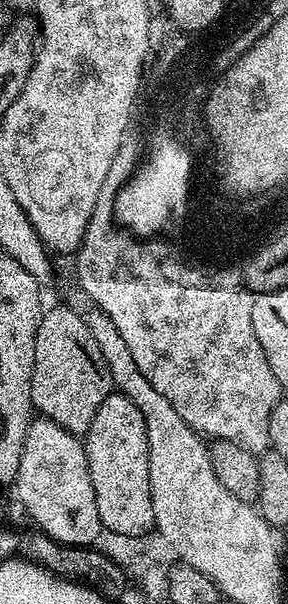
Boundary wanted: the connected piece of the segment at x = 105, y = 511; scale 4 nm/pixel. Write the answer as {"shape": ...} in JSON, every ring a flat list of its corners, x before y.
{"shape":[[112,393,100,405,83,442,102,528,133,535,154,530,151,481,147,469,147,425,143,413,139,413,126,395]]}

